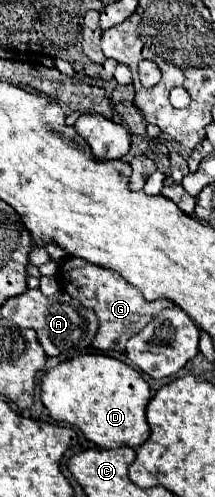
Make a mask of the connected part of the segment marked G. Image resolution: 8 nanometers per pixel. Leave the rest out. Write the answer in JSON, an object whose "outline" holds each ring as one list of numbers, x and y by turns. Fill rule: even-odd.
{"outline":[[64,257,58,265,58,273,54,275,56,281,68,295,74,299,80,299,84,307,92,307,100,319,100,327,96,337,92,339,92,347,98,351,124,351,126,341,140,333,146,323,152,321,154,315,158,315,164,309,172,309,174,303,170,299,158,299,156,303,146,301,138,289,128,285,116,271,106,269,106,267,96,267,94,263,88,263,86,259,80,257]]}

